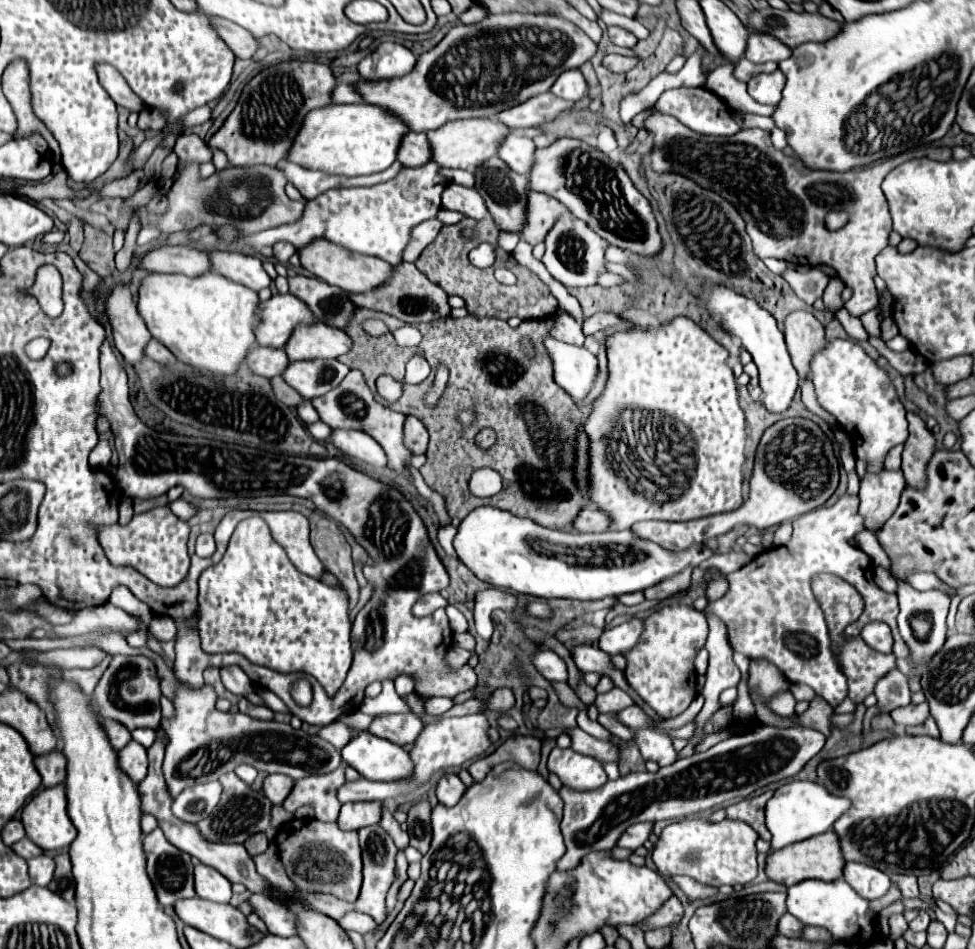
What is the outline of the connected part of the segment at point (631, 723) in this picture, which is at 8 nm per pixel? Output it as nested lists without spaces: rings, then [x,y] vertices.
[[[637,704],[615,712],[615,718],[635,732],[633,742],[645,760],[653,760],[659,766],[669,766],[677,760],[673,742],[667,738],[667,720],[653,720]]]

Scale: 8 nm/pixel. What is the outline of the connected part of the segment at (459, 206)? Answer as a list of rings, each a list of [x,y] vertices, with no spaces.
[[[459,184],[447,186],[447,190],[443,192],[443,208],[463,212],[465,216],[475,218],[475,220],[483,220],[485,216],[489,216],[487,206],[483,198],[479,196],[479,192],[473,188],[459,186]]]

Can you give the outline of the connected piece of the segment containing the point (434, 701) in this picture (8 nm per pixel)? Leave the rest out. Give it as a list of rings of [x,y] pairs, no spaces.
[[[435,696],[435,698],[429,698],[429,700],[425,702],[425,712],[431,714],[431,716],[441,716],[441,714],[445,714],[447,710],[451,710],[453,704],[455,704],[455,702],[453,702],[451,698]]]

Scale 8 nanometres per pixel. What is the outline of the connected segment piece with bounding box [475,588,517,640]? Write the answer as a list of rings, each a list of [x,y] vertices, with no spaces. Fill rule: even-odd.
[[[479,590],[475,594],[475,626],[477,634],[483,640],[489,640],[493,634],[493,622],[491,622],[491,612],[495,608],[505,610],[507,614],[513,614],[517,608],[517,596],[507,590]]]

